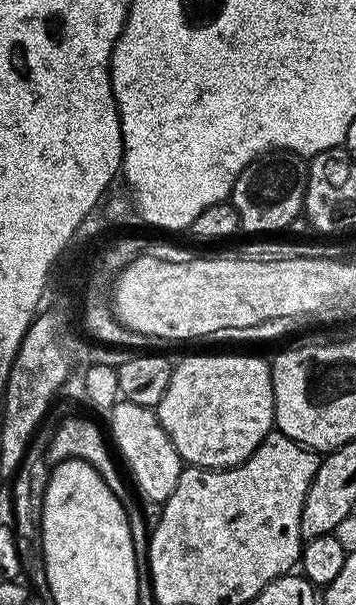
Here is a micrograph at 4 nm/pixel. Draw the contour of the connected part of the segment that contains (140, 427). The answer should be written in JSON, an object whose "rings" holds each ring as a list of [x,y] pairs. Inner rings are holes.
{"rings":[[[119,399],[109,410],[108,417],[110,417],[109,439],[120,460],[122,455],[123,462],[130,467],[128,476],[133,487],[139,493],[142,491],[150,500],[165,502],[176,490],[176,482],[182,473],[184,461],[180,458],[176,446],[172,446],[172,438],[168,438],[164,426],[159,422],[157,411],[154,408],[136,406],[136,402],[131,400]]]}

